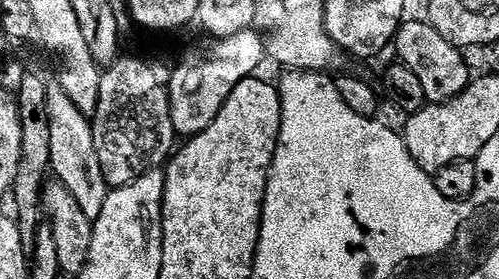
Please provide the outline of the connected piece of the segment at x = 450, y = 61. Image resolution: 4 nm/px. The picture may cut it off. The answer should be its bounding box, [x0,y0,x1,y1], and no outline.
[394,21,473,103]

